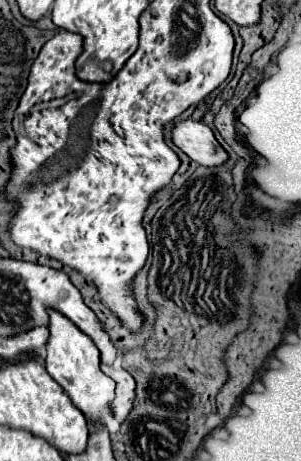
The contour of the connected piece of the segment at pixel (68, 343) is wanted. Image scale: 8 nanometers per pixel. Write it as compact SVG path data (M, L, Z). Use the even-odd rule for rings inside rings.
M51 312L49 332L51 340L47 342L47 372L61 384L65 394L85 414L89 426L93 428L97 422L103 422L105 416L113 416L111 402L115 398L115 382L101 372L97 346L61 312Z

